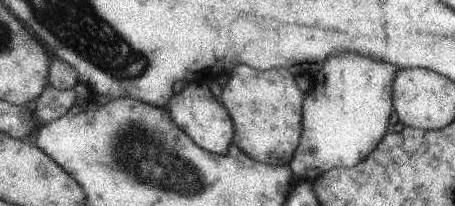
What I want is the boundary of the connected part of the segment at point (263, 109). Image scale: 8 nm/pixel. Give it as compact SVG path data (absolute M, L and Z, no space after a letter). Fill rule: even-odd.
M246 65L231 69L220 93L220 103L227 108L236 126L233 144L258 163L273 166L286 165L294 157L302 130L300 105L303 105L303 99L286 69L256 71Z

